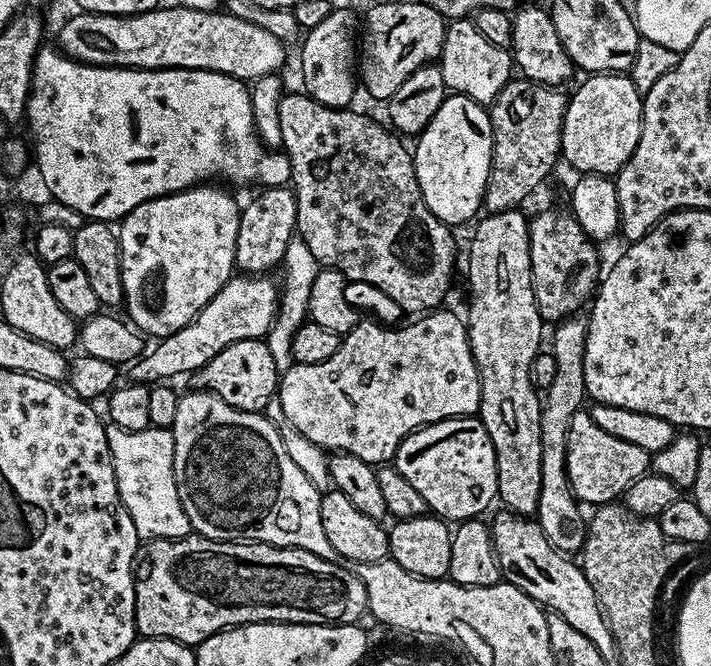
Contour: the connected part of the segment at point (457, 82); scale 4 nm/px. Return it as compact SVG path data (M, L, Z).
M468 18L451 21L445 27L444 45L440 51L438 66L442 70L442 78L449 93L469 96L485 106L491 105L496 95L514 76L511 51L494 46L494 42L489 42Z

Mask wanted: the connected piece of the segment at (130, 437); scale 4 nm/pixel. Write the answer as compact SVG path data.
M109 423L106 442L114 462L118 494L141 541L181 540L189 535L186 510L182 510L178 486L174 482L174 438L171 428L149 426L142 430L122 430L117 424Z

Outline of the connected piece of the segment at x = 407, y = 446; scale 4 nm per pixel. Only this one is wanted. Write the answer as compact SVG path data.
M455 416L437 424L426 424L416 432L411 432L398 446L394 466L411 482L414 490L426 498L429 509L445 522L463 522L483 517L484 511L491 506L496 495L496 455L486 434L486 426L476 416Z

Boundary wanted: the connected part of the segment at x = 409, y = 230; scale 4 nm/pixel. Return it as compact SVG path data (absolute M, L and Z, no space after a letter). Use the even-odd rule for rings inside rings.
M304 90L285 91L281 95L278 102L278 122L282 122L282 151L285 156L290 158L290 170L292 171L290 187L296 193L296 231L299 239L304 240L306 246L310 246L310 254L314 254L314 258L321 266L337 268L344 279L353 285L369 284L370 287L385 292L404 312L427 314L443 305L440 303L447 298L448 291L452 288L452 275L456 272L456 240L452 237L453 229L449 225L443 224L432 213L430 206L426 206L426 202L422 198L422 190L418 186L416 162L409 145L407 148L404 145L407 143L395 131L385 127L383 123L380 125L378 121L371 120L370 117L363 116L360 112L352 111L351 107L331 108L328 105L322 105Z

